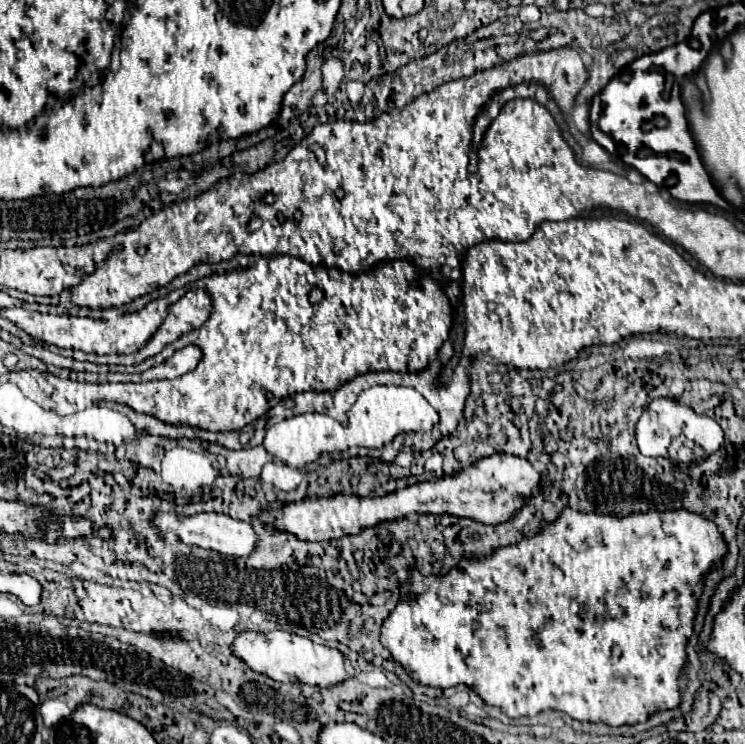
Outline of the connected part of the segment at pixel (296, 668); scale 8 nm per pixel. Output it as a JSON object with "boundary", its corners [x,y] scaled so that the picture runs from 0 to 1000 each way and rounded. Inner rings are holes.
{"boundary":[[[329,848],[318,853],[318,859],[313,862],[313,878],[321,886],[326,886],[340,902],[348,902],[380,918],[401,915],[426,923],[450,923],[471,910],[466,905],[466,886],[460,883],[458,875],[436,867],[426,867],[417,859],[401,856],[388,848],[361,848],[361,851]]]}

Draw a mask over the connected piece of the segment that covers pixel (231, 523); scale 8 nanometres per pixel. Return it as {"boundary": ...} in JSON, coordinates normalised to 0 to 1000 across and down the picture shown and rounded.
{"boundary":[[[224,690],[224,692],[211,692],[205,698],[205,703],[213,708],[216,719],[221,719],[230,711],[246,730],[267,733],[272,738],[286,738],[286,741],[307,746],[307,749],[334,749],[348,730],[348,719],[342,716],[342,711],[334,703],[313,698],[299,690],[267,690],[259,695],[240,695],[240,692]]]}

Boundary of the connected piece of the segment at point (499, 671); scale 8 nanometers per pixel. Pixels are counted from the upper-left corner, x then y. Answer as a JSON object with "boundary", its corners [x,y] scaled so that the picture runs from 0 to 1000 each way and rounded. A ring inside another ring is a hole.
{"boundary":[[[756,684],[753,695],[740,703],[734,711],[729,711],[723,719],[718,719],[715,724],[702,724],[699,730],[691,730],[686,735],[672,735],[670,741],[664,741],[662,746],[656,749],[648,749],[648,751],[640,751],[640,754],[630,754],[630,751],[621,751],[619,757],[619,765],[611,765],[611,767],[603,767],[600,773],[589,773],[589,778],[579,778],[576,776],[568,776],[562,773],[562,767],[552,767],[552,784],[541,786],[538,794],[541,794],[541,808],[533,810],[530,821],[519,829],[519,835],[514,837],[511,843],[511,864],[514,870],[519,870],[528,880],[528,886],[533,891],[538,891],[544,899],[552,902],[554,913],[568,918],[568,921],[584,921],[584,923],[608,923],[608,921],[627,921],[627,923],[638,923],[638,929],[648,937],[648,942],[654,948],[664,948],[664,950],[672,950],[683,964],[699,964],[699,961],[707,961],[707,964],[715,964],[721,961],[723,956],[734,956],[734,953],[748,953],[748,956],[758,956],[764,958],[769,966],[777,966],[777,969],[812,969],[815,974],[823,974],[823,977],[831,977],[831,974],[839,974],[839,972],[858,972],[858,969],[866,969],[871,964],[871,958],[877,956],[890,956],[890,953],[903,953],[914,945],[914,937],[911,937],[911,907],[914,907],[914,899],[922,894],[922,878],[919,878],[919,867],[922,867],[922,859],[928,856],[930,851],[930,832],[933,832],[933,824],[936,824],[936,802],[941,800],[941,778],[944,773],[960,762],[965,757],[965,751],[976,743],[976,733],[970,730],[970,722],[965,719],[965,711],[960,708],[960,703],[949,703],[949,698],[944,698],[944,692],[928,692],[925,687],[895,687],[895,690],[879,690],[874,687],[874,692],[844,692],[842,698],[826,698],[823,692],[793,692],[793,690],[777,690],[777,687],[769,687],[769,684]]]}

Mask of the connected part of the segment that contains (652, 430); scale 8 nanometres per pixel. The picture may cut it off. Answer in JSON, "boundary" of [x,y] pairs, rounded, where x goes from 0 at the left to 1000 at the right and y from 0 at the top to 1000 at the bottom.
{"boundary":[[[879,536],[874,539],[852,573],[852,589],[856,602],[863,612],[871,614],[895,614],[895,603],[901,593],[911,585],[919,585],[922,593],[938,598],[949,612],[962,606],[970,595],[970,579],[965,569],[949,558],[936,558],[928,547],[911,542],[909,536]]]}

